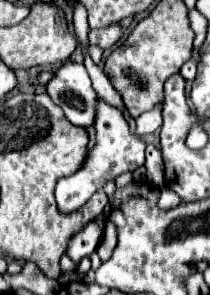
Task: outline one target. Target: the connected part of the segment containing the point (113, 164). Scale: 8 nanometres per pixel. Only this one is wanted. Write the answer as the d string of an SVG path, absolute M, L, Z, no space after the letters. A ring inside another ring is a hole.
M98 102L96 110L98 110L96 112L98 114L96 116L96 146L90 148L90 154L88 154L84 166L80 168L80 172L76 172L74 176L62 178L56 184L56 202L58 202L60 212L74 212L96 190L102 190L106 180L114 180L122 172L136 170L136 168L144 166L144 146L142 146L142 140L128 132L128 126L126 126L126 120L124 120L122 112L116 110L114 106L106 104L106 102Z

